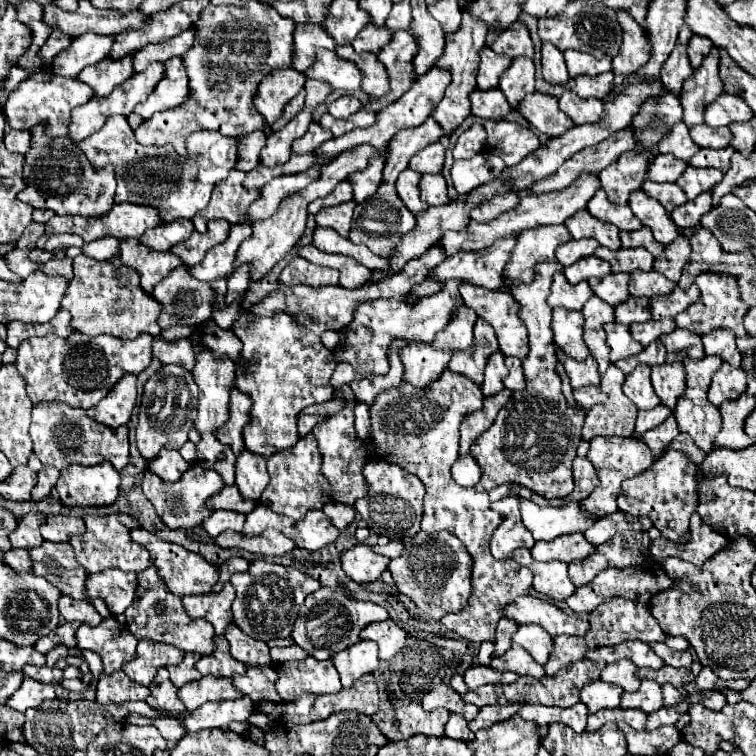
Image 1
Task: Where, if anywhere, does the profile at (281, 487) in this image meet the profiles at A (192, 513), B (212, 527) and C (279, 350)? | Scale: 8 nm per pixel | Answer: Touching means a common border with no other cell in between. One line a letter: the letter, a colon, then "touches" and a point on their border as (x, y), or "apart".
A: apart
B: apart
C: touches (284, 449)

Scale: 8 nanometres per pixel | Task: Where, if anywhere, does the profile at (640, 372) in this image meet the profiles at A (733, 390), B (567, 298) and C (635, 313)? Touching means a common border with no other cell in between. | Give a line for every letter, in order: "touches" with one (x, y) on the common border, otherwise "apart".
A: apart
B: apart
C: apart

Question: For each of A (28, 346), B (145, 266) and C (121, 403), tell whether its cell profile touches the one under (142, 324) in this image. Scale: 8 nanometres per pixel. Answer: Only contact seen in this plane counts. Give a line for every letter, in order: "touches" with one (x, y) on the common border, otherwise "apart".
A: touches (114, 336)
B: touches (139, 279)
C: apart

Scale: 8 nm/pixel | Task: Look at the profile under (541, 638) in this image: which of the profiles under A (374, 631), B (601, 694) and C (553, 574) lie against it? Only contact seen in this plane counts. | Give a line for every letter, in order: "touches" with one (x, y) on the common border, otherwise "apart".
A: apart
B: apart
C: apart

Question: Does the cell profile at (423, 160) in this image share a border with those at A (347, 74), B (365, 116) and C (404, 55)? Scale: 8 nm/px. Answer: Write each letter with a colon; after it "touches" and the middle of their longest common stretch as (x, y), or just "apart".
A: apart
B: apart
C: apart

